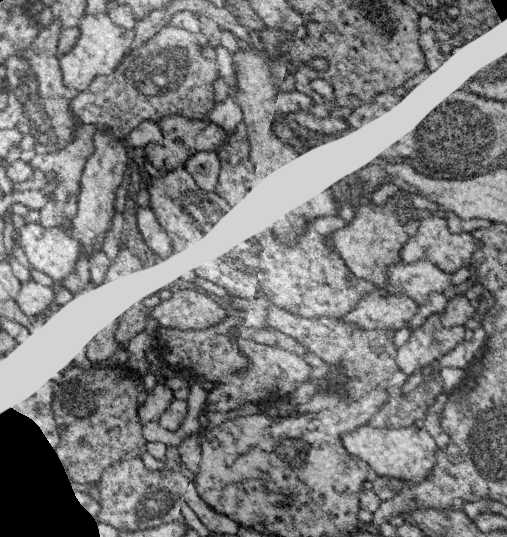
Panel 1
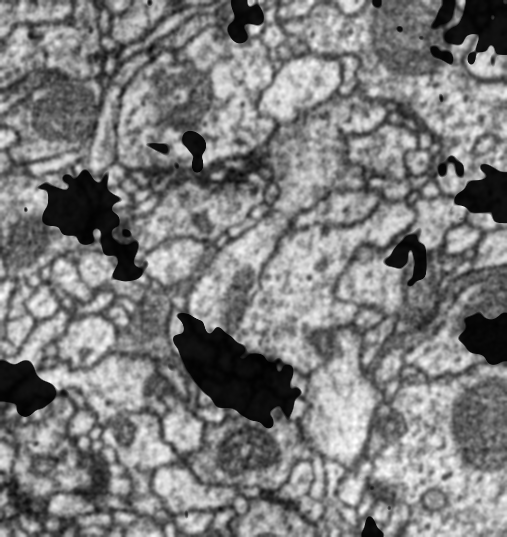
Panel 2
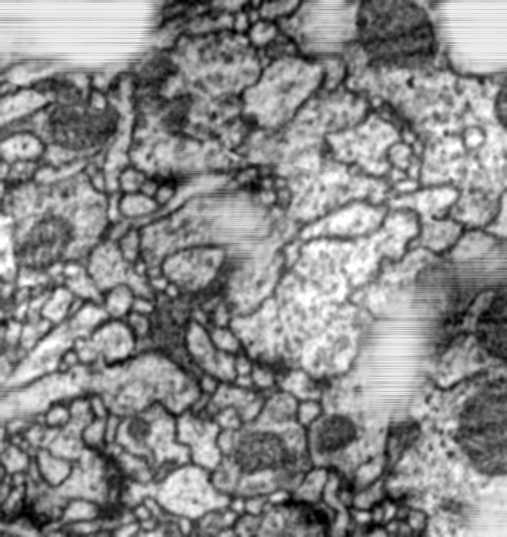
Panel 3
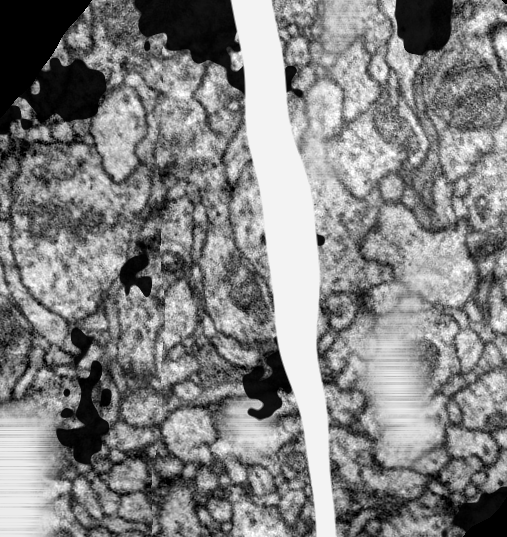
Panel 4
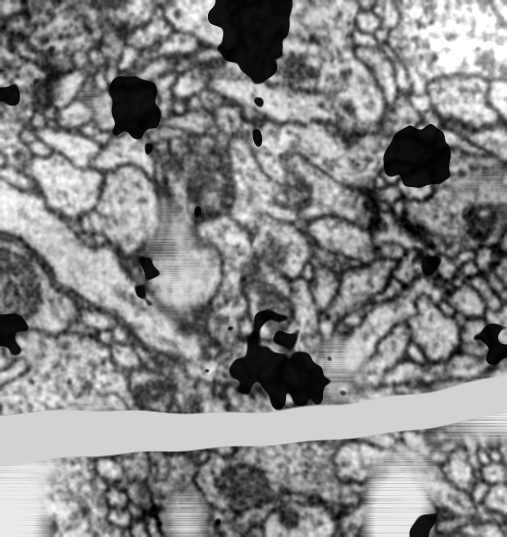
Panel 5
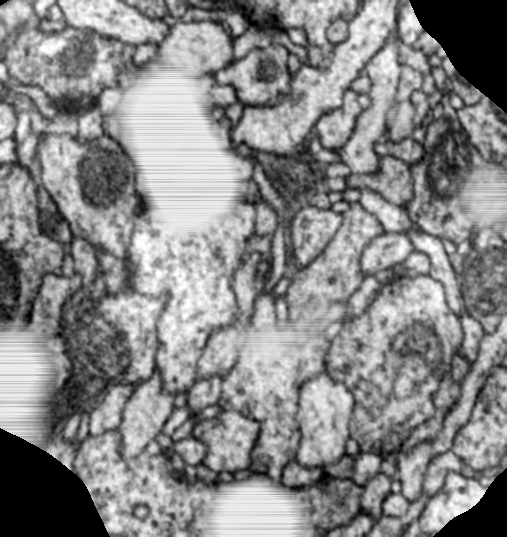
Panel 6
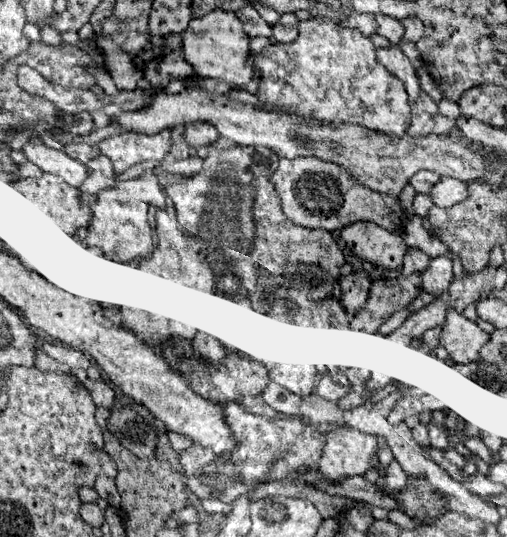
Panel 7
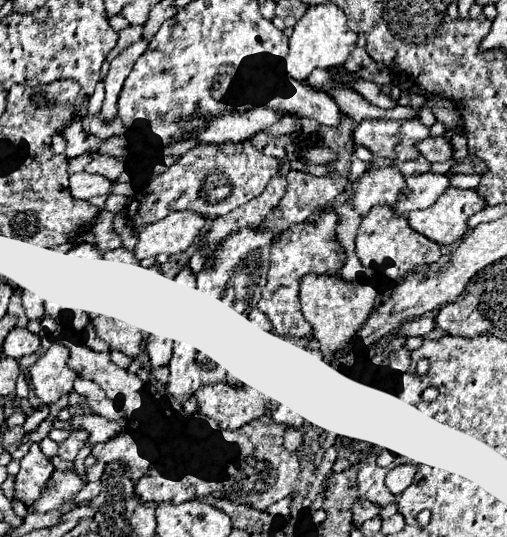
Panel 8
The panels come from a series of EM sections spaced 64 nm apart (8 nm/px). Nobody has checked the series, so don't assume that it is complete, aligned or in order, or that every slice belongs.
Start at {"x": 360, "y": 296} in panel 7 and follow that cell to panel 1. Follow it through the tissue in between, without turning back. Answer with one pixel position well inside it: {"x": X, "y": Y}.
{"x": 154, "y": 234}

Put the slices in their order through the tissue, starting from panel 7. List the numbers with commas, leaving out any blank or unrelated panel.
7, 5, 8, 1, 4, 2, 3, 6

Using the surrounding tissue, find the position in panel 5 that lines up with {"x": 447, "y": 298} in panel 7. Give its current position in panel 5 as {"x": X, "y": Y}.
{"x": 421, "y": 289}

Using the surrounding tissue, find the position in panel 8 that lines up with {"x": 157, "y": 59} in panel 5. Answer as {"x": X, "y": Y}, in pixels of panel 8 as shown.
{"x": 360, "y": 91}

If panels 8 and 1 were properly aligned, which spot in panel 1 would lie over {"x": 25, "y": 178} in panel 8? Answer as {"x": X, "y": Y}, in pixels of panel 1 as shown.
{"x": 101, "y": 450}

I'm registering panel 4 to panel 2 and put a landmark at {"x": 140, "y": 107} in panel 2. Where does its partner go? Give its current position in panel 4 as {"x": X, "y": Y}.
{"x": 44, "y": 273}

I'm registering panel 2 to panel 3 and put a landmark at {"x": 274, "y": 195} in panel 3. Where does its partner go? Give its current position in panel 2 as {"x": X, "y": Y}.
{"x": 259, "y": 190}

